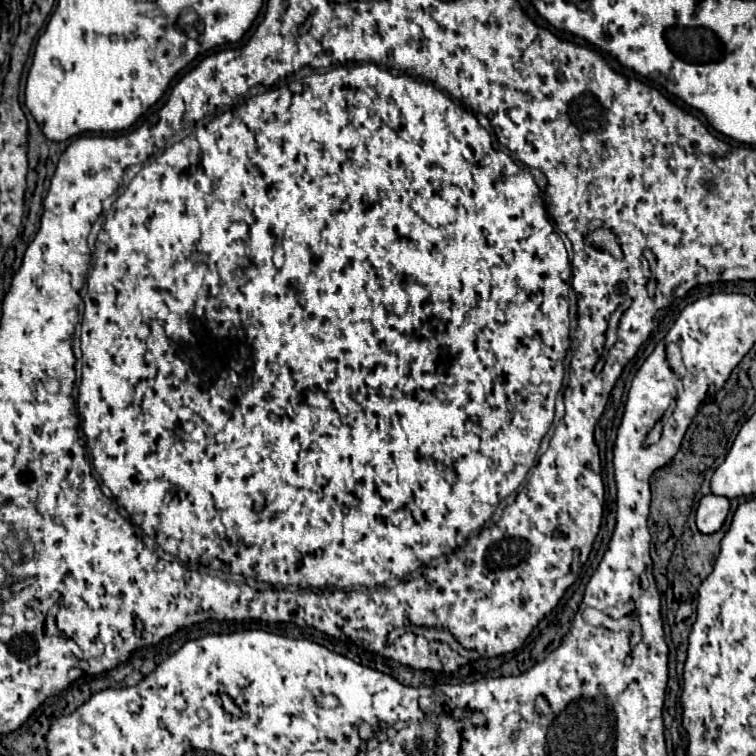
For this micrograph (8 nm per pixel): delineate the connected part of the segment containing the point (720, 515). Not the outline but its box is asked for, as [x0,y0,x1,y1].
[697,494,729,534]

